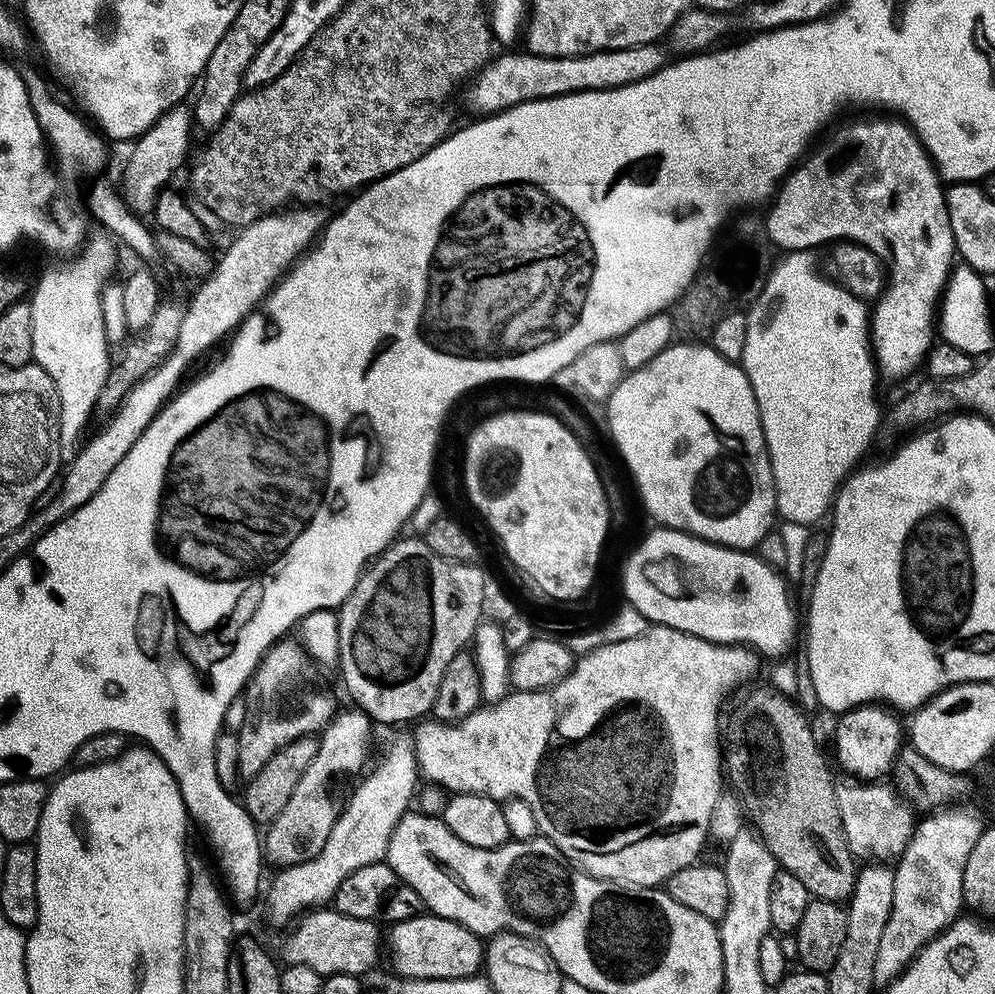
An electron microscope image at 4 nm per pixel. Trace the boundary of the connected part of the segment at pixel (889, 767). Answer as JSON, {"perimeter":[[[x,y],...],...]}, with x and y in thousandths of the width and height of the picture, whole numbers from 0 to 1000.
{"perimeter":[[[865,708],[853,716],[843,717],[840,738],[836,744],[840,747],[839,768],[852,776],[853,782],[864,787],[880,787],[897,776],[901,760],[906,755],[905,728],[891,711],[880,708]]]}

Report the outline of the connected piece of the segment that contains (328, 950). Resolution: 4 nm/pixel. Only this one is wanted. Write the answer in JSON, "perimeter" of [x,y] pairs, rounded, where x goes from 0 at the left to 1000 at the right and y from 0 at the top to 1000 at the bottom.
{"perimeter":[[[323,911],[307,916],[296,930],[297,935],[285,946],[286,967],[312,972],[312,976],[320,976],[324,983],[336,980],[365,983],[384,962],[384,934],[379,927],[352,924],[337,912]]]}

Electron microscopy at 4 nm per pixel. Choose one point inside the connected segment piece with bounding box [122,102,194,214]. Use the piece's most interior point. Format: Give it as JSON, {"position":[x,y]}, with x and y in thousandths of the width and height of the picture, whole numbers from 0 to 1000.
{"position":[159,154]}

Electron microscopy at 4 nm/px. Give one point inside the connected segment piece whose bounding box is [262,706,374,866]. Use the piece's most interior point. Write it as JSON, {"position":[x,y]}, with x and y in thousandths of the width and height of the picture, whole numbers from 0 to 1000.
{"position":[299,839]}

